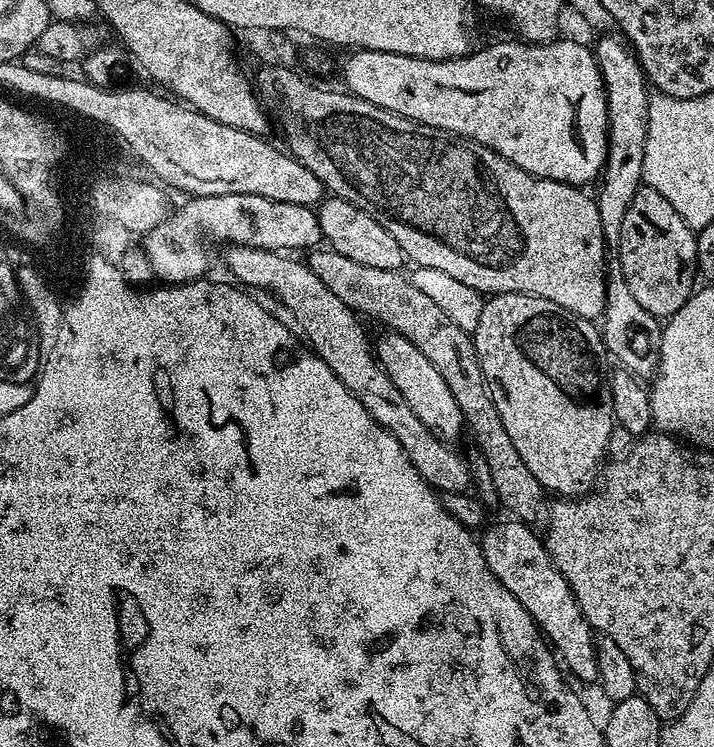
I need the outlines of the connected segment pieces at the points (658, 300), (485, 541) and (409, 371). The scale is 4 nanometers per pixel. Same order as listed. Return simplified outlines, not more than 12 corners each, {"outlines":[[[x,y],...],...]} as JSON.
{"outlines":[[[641,186],[622,218],[620,269],[657,318],[697,287],[697,233]],[[523,520],[479,533],[490,574],[595,685],[594,629]],[[402,334],[375,337],[380,365],[422,426],[465,431],[450,386]]]}

